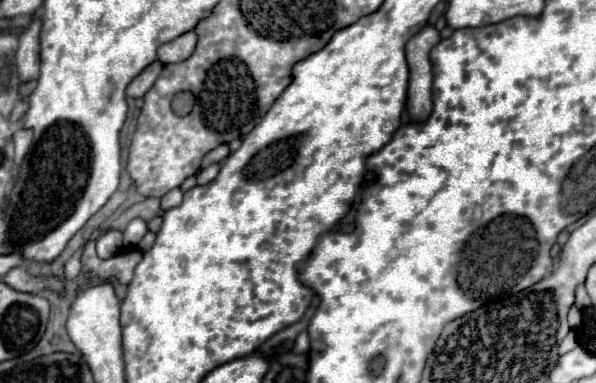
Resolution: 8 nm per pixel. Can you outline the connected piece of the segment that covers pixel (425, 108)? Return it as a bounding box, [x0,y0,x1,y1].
[405,24,439,122]

